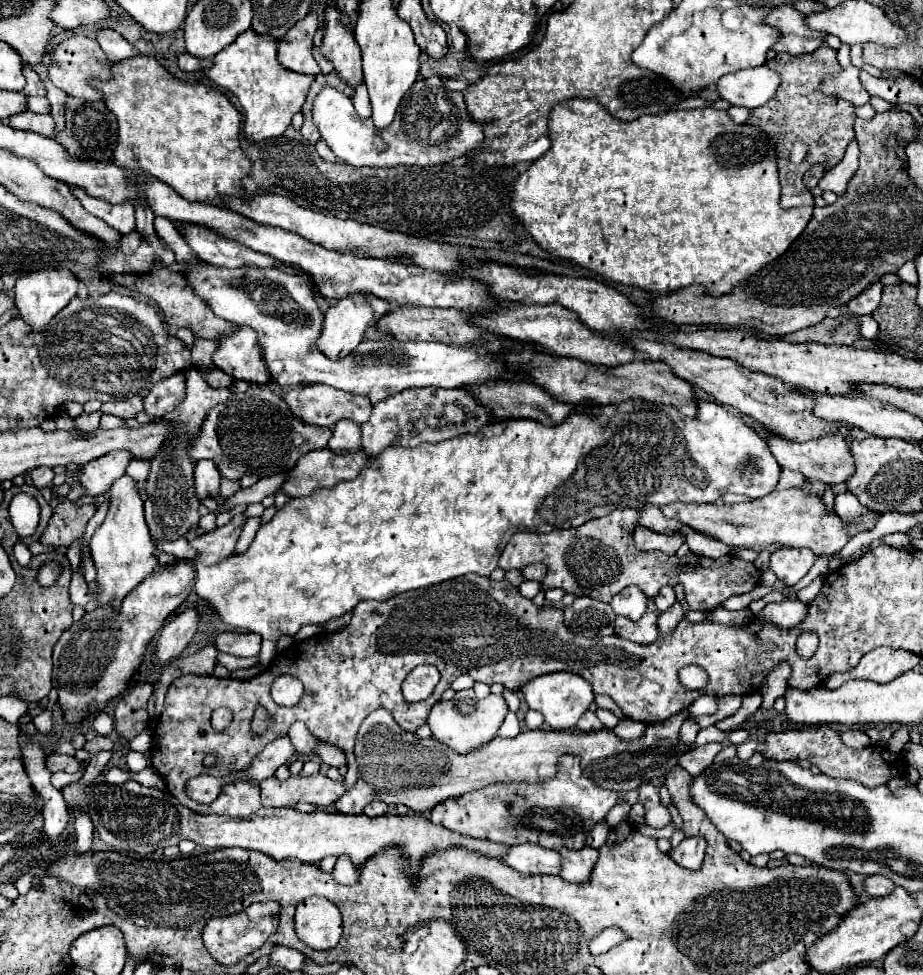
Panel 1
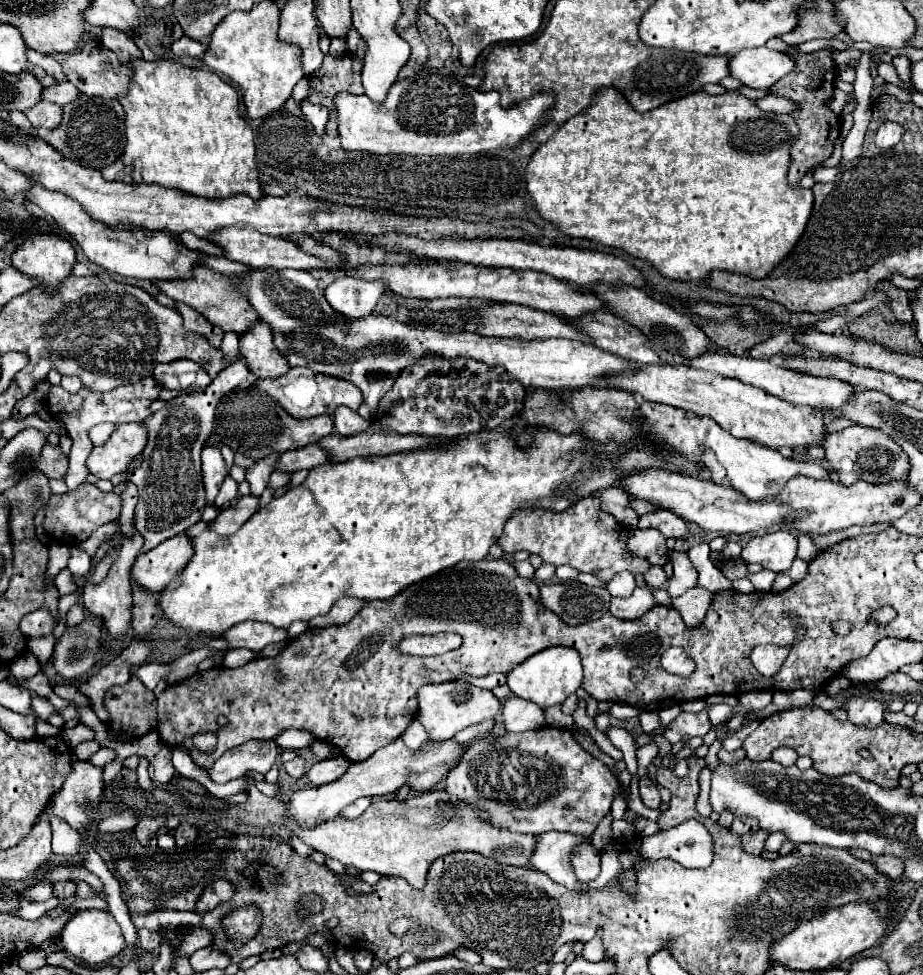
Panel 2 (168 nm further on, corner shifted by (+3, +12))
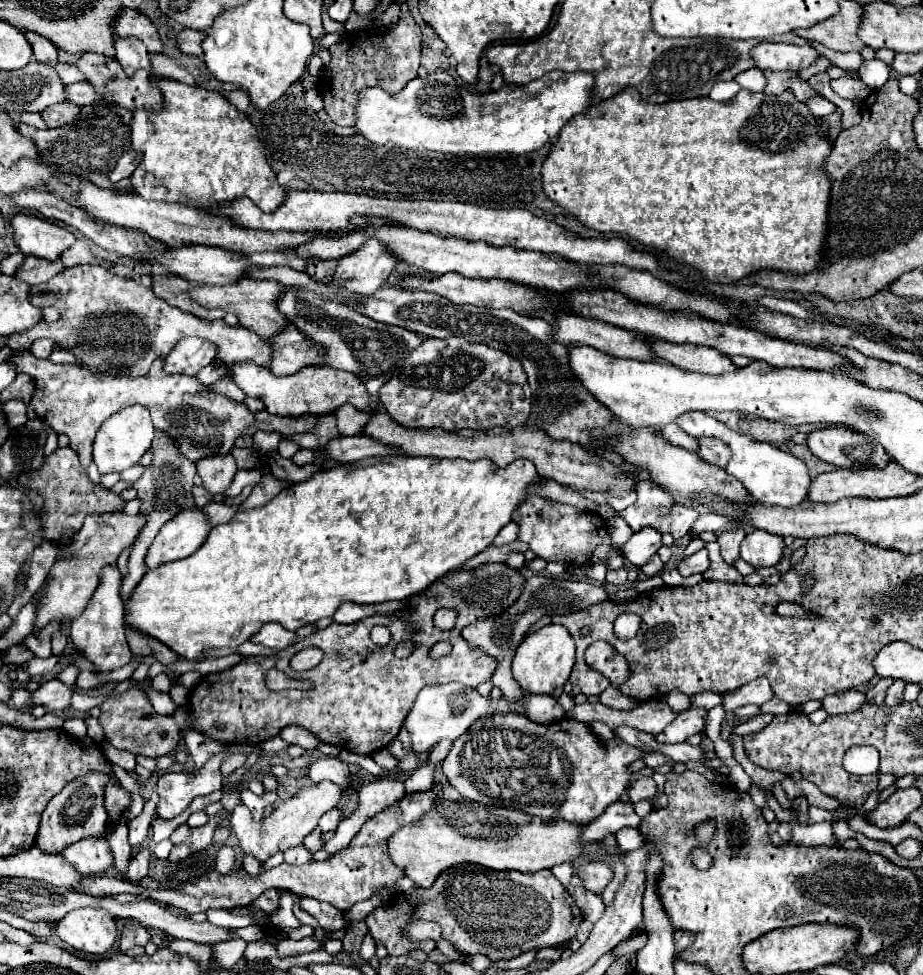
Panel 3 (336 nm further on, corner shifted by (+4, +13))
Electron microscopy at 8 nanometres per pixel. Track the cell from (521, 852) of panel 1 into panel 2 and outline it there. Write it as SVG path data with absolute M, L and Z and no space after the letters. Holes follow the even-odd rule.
M545 832L537 836L537 848L531 856L531 866L545 872L553 882L565 886L569 892L583 894L585 888L577 880L573 864L569 860L575 846L583 842L589 842L589 838L581 838L569 832Z

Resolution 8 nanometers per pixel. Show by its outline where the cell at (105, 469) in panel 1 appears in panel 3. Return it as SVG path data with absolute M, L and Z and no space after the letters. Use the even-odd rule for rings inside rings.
M132 405L128 409L118 411L110 419L106 419L94 439L94 463L100 473L122 473L124 469L136 465L140 457L150 449L154 439L154 425L150 421L148 409L140 405Z

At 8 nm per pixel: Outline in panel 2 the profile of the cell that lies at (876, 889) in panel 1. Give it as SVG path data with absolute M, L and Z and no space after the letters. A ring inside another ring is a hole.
M889 854L877 856L877 858L873 860L873 864L877 866L877 870L879 870L881 874L889 876L891 880L899 878L899 876L903 874L903 866L905 866L905 864L901 864L901 860L899 860L899 858L893 858L893 856L889 856Z

